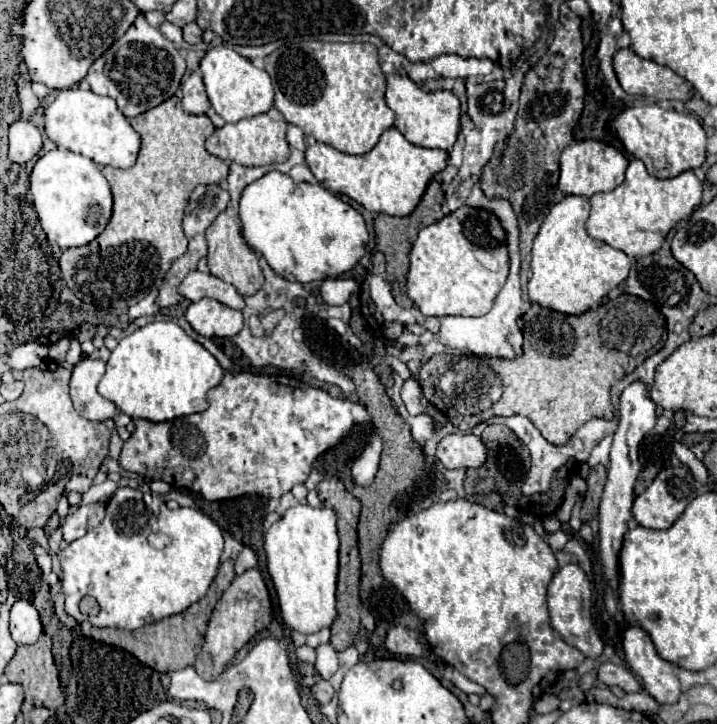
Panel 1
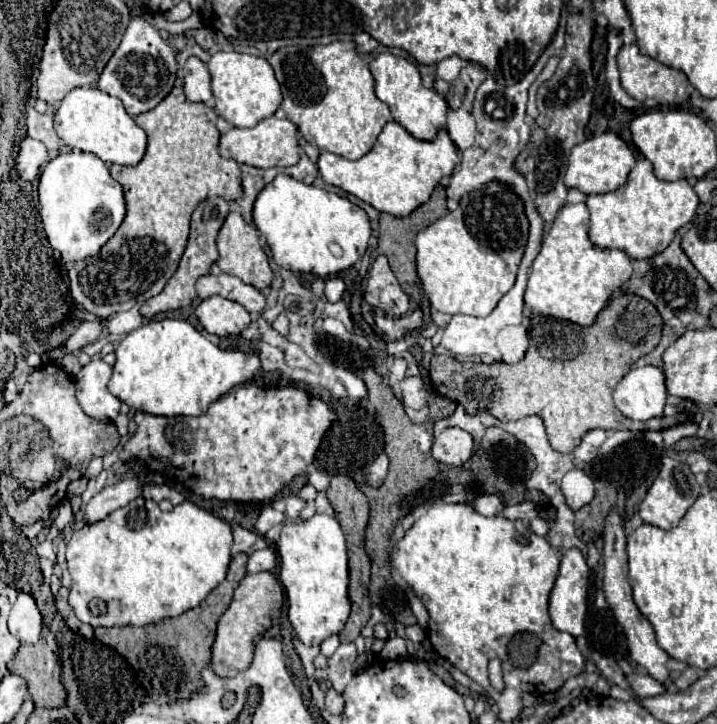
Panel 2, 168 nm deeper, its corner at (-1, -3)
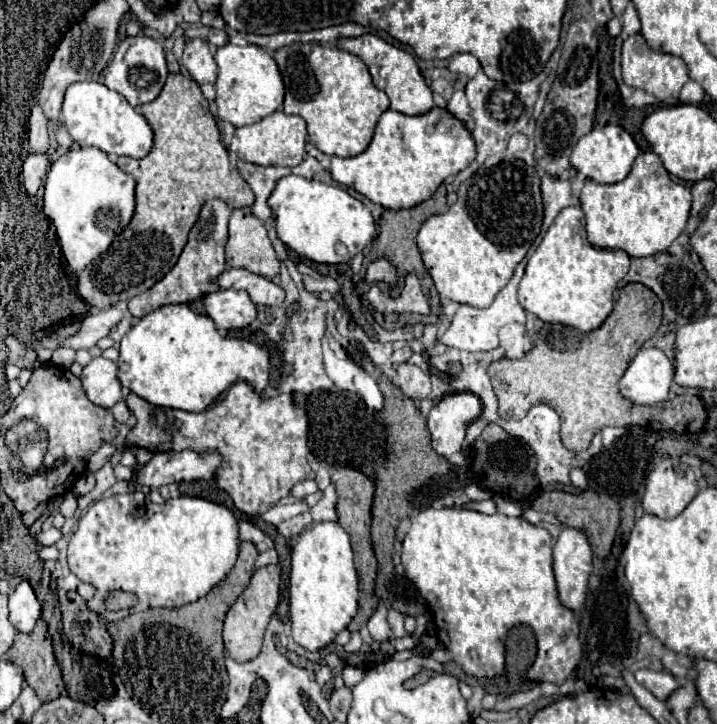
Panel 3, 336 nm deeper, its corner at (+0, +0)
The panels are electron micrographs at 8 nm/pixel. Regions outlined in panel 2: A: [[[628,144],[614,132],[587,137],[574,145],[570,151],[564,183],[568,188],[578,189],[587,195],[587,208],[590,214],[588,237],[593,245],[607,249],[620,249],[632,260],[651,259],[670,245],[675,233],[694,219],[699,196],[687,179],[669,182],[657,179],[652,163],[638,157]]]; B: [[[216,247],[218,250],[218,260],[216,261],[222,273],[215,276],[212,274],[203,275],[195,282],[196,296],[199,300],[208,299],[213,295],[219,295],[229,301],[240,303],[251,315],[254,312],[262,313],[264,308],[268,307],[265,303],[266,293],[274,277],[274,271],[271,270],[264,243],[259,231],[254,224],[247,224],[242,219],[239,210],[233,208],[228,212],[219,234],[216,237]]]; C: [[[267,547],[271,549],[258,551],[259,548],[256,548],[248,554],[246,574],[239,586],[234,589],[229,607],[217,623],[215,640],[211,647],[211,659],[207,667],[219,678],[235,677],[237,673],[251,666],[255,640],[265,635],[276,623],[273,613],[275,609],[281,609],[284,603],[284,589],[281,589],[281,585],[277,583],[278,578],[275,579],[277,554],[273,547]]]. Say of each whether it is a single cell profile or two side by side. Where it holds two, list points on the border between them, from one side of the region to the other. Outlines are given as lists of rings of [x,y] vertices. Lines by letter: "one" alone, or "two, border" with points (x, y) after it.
A: two, border (637, 156), (624, 183), (614, 190), (592, 193), (587, 196)
B: two, border (222, 273), (238, 276), (245, 283), (251, 284), (264, 292)
C: two, border (274, 571), (260, 572), (246, 574)

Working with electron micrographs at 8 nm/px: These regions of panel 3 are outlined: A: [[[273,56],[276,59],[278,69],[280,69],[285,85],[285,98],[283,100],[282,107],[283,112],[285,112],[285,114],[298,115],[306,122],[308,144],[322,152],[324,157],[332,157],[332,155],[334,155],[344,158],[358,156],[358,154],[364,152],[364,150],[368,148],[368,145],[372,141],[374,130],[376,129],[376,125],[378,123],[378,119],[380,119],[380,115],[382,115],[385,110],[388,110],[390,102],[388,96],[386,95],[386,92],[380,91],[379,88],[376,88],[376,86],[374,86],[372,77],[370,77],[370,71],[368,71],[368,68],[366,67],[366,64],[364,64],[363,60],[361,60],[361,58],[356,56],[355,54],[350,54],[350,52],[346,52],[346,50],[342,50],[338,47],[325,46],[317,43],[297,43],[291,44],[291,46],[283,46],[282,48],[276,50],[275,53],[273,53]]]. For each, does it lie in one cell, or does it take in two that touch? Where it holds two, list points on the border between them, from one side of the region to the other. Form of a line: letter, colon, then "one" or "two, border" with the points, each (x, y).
A: one

